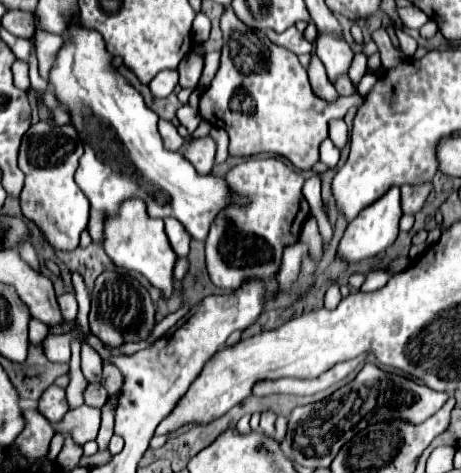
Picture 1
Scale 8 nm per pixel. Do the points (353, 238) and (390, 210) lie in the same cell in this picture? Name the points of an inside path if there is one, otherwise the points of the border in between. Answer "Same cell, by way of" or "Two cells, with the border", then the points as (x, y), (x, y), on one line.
Same cell, by way of (384, 221)

